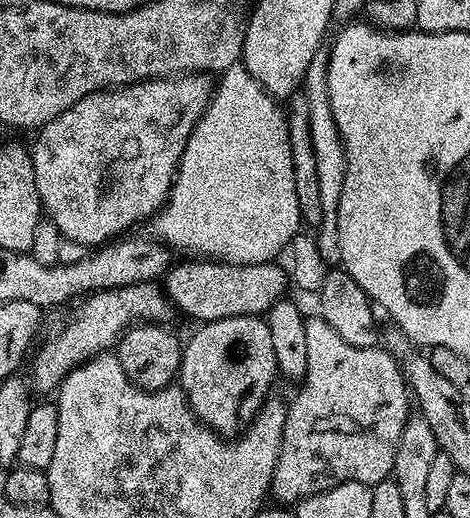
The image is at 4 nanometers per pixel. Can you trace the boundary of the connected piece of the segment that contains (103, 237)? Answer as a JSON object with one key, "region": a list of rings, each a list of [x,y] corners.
{"region":[[[204,73],[136,81],[95,91],[41,126],[37,142],[31,145],[35,187],[48,220],[57,224],[62,238],[86,247],[100,247],[132,230],[132,225],[148,222],[160,213],[177,178],[187,139],[208,107],[214,88],[214,82]]]}

